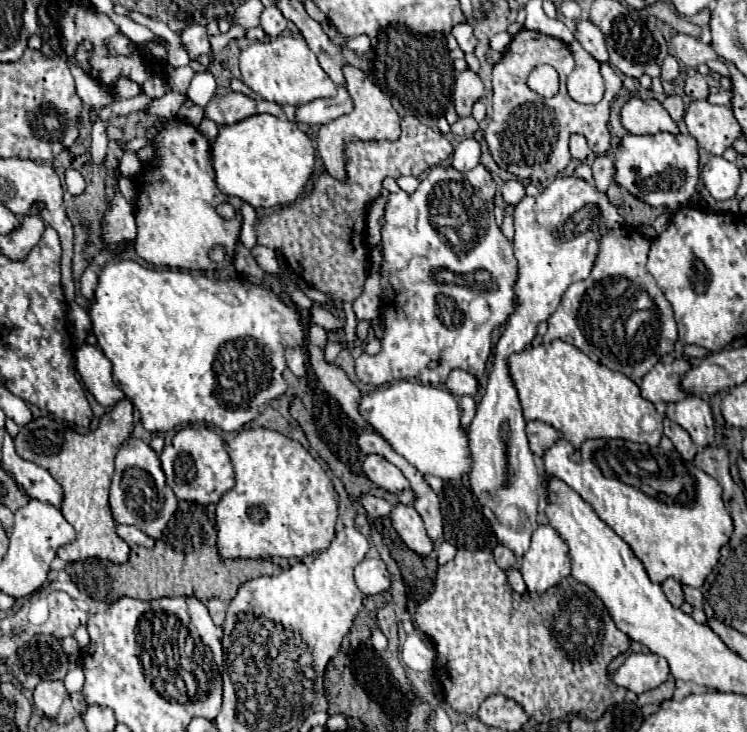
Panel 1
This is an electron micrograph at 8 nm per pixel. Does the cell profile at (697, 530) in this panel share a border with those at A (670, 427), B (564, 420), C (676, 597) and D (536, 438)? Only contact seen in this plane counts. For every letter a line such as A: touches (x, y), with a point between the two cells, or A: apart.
A: touches (682, 456)
B: touches (585, 442)
C: touches (673, 578)
D: touches (550, 447)

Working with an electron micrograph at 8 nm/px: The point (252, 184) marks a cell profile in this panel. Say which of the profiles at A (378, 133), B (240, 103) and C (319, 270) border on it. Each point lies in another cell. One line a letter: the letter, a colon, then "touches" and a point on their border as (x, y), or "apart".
A: touches (315, 146)
B: touches (253, 115)
C: touches (288, 204)

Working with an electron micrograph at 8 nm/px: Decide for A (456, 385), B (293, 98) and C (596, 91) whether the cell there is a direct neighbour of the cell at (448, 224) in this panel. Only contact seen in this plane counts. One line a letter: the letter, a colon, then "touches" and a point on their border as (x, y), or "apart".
A: touches (459, 369)
B: apart
C: apart

